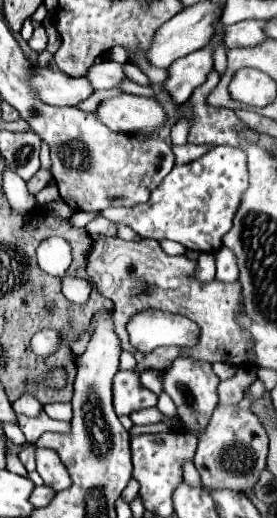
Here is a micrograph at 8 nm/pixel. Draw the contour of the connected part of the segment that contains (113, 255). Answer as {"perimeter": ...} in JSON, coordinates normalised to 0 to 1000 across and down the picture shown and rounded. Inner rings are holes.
{"perimeter":[[[332,458],[339,473],[318,492],[318,531],[325,542],[347,550],[347,558],[412,581],[419,595],[404,604],[412,637],[440,658],[440,670],[469,678],[491,697],[491,720],[513,720],[520,712],[570,712],[592,716],[614,708],[621,693],[635,689],[693,689],[744,701],[809,697],[830,705],[910,705],[917,708],[917,678],[903,674],[917,662],[888,639],[874,639],[874,627],[859,624],[859,608],[874,604],[874,550],[859,542],[845,546],[787,546],[787,539],[765,539],[751,546],[729,546],[700,535],[708,504],[657,496],[599,492],[570,465],[556,461],[513,461],[513,465],[448,465],[419,458]],[[527,597],[578,597],[606,604],[643,604],[700,624],[722,627],[722,658],[700,670],[570,670],[549,681],[505,681],[484,678],[484,670],[462,658],[455,624],[484,604],[527,600]]]}

